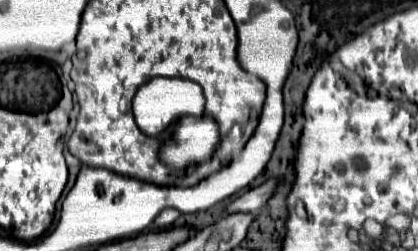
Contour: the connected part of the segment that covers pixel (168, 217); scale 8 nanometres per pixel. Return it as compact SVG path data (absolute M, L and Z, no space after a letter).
M166 209L166 211L162 211L162 213L156 217L154 225L160 227L160 229L164 229L164 227L170 227L178 217L180 217L180 213L178 213L176 209Z

